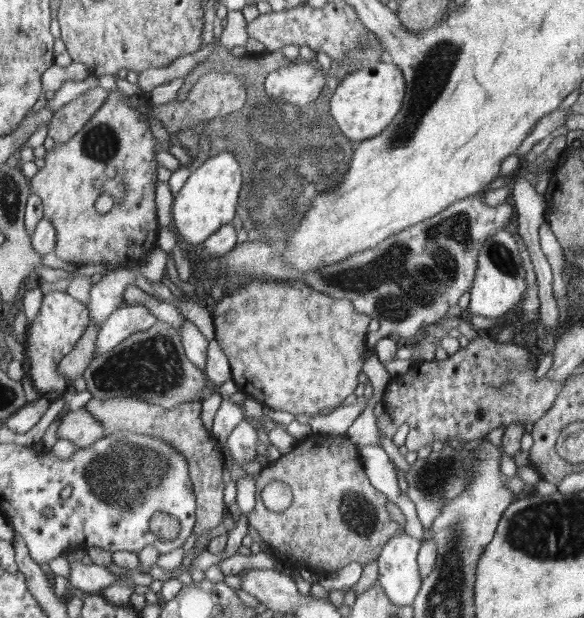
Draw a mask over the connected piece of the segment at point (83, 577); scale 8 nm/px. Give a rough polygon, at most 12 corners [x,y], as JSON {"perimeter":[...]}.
{"perimeter":[[71,563],[68,584],[99,592],[116,581],[108,567]]}

